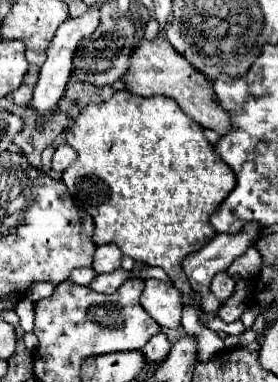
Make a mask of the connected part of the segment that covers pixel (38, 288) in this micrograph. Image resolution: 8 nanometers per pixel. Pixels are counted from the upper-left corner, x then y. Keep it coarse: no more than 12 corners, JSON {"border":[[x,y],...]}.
{"border":[[50,282],[34,284],[26,298],[38,302],[46,298],[54,284]]}

